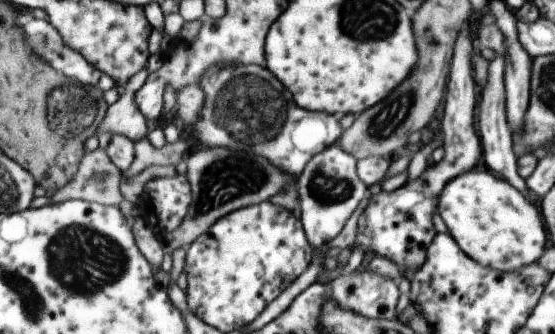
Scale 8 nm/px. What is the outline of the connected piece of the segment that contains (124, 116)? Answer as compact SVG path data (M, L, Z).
M141 68L137 74L133 74L127 80L127 84L122 86L122 94L106 108L103 120L101 120L99 126L97 126L97 130L95 130L95 136L103 134L103 132L109 132L112 135L123 135L133 142L146 138L146 120L139 110L137 110L133 100L133 95L143 86L146 76L146 68Z

